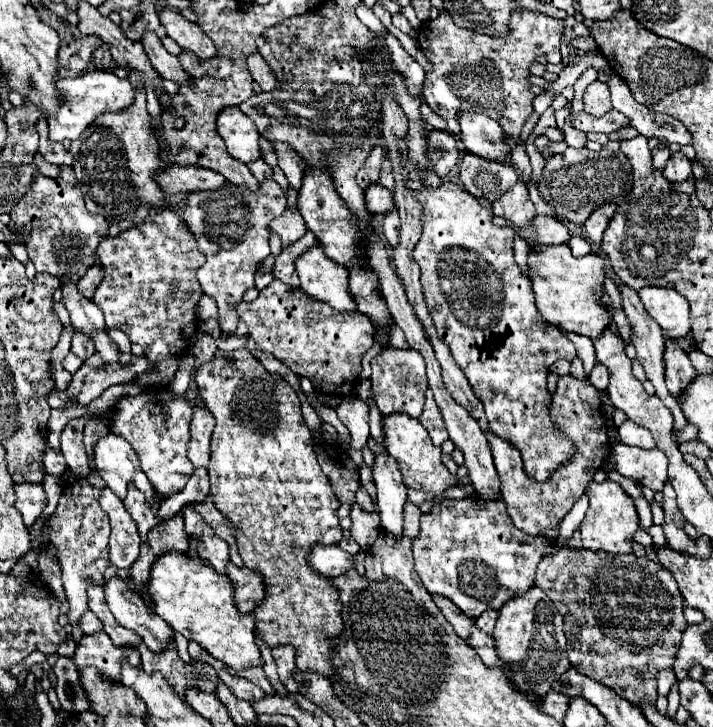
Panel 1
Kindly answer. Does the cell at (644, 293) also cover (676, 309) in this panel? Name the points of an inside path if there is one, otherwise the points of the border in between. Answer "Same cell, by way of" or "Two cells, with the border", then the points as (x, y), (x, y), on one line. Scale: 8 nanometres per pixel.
Same cell, by way of (670, 306)

